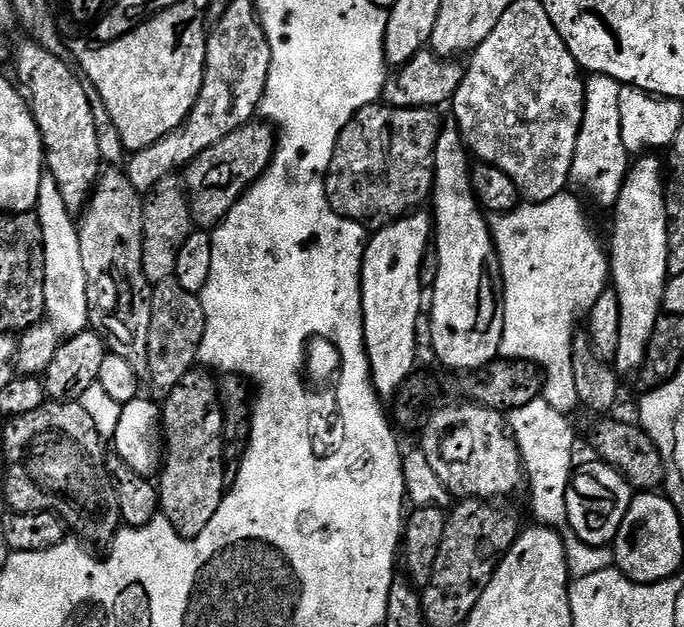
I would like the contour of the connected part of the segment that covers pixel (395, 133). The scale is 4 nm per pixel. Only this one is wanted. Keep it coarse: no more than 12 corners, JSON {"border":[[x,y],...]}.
{"border":[[431,108],[358,110],[325,178],[379,230],[432,195]]}

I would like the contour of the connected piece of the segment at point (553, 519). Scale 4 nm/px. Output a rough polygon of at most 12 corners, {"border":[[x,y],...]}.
{"border":[[542,396],[506,420],[535,521],[570,524],[574,430]]}

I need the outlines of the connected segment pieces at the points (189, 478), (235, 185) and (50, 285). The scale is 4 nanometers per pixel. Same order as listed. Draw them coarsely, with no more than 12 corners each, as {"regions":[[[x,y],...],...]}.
{"regions":[[[211,371],[162,404],[159,509],[184,539],[228,486]],[[249,122],[187,165],[193,221],[221,224],[271,166],[277,133]],[[55,178],[34,209],[44,311],[61,337],[89,327],[80,230]]]}

